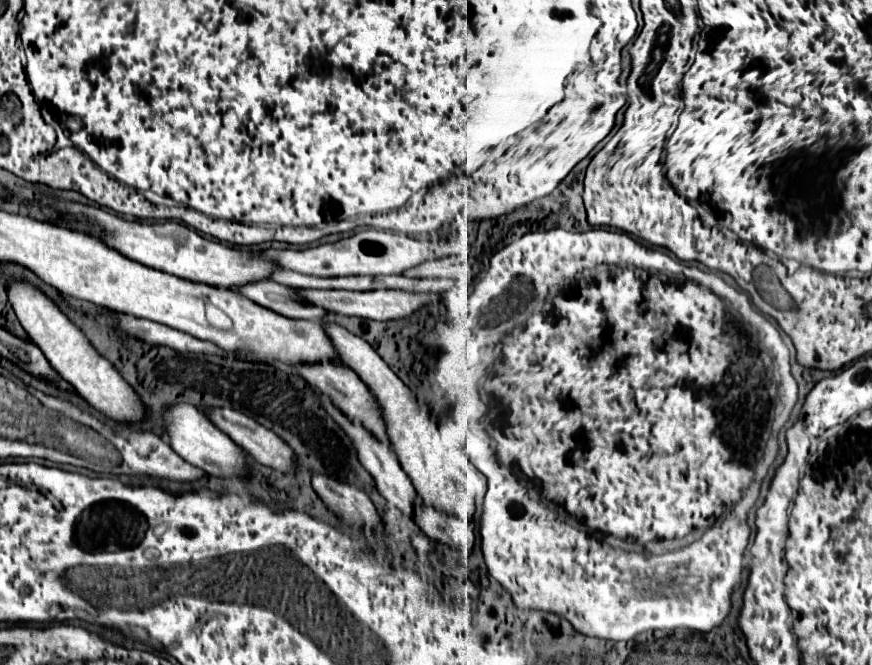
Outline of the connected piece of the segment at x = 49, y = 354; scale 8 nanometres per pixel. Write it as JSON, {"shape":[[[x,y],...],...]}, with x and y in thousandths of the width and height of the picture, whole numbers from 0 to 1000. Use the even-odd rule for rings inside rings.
{"shape":[[[18,424],[9,433],[9,448],[34,511],[50,529],[57,550],[69,562],[69,568],[76,571],[80,580],[85,580],[87,589],[101,608],[138,635],[151,638],[165,629],[165,614],[158,605],[158,595],[154,592],[149,577],[144,577],[144,571],[133,559],[133,553],[106,523],[106,517],[96,508],[96,502],[89,493],[85,493],[85,487],[71,472],[71,466],[55,445],[50,445],[34,427]]]}

